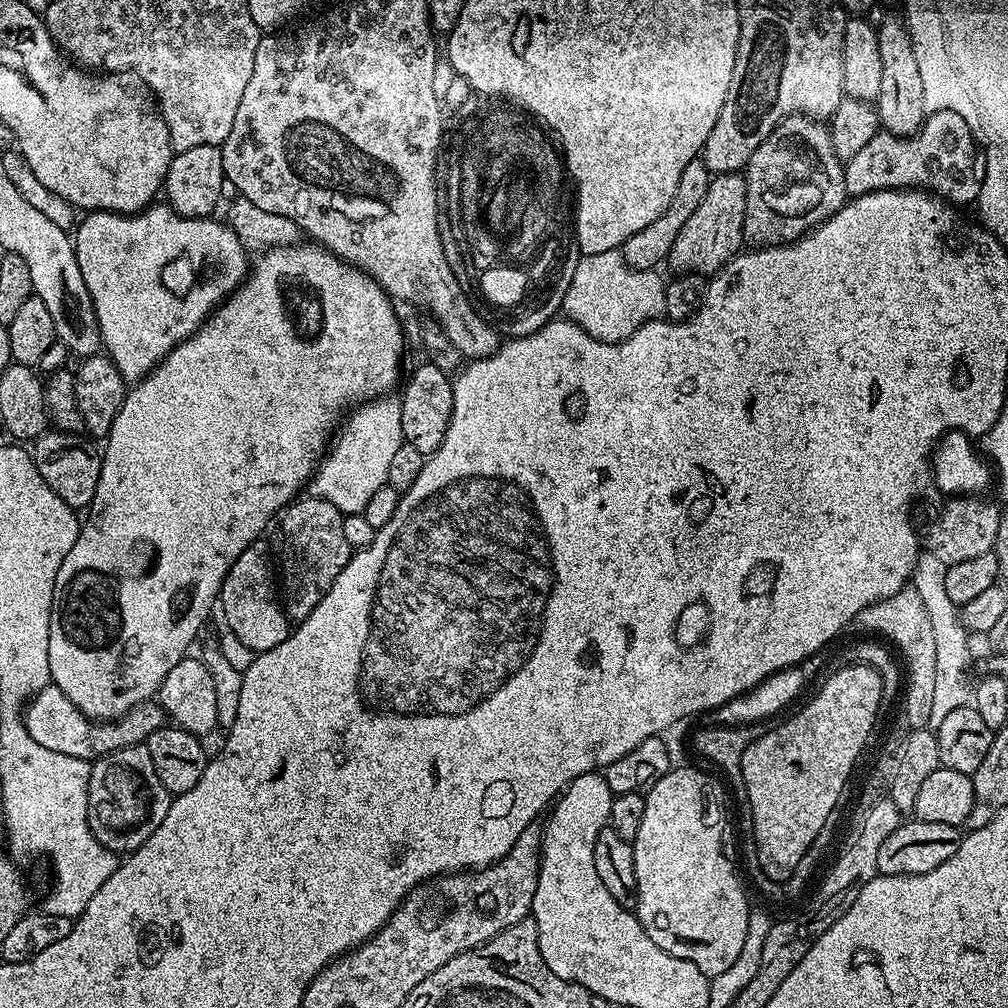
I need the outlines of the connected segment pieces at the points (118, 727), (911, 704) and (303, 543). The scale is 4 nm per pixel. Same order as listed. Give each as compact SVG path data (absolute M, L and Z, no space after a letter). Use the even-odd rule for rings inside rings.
M50 682L27 701L23 722L30 737L39 745L46 746L47 750L92 762L114 750L145 743L154 730L165 727L166 713L159 703L149 702L134 706L117 720L93 722L85 712L78 710L78 706L74 706L74 702L70 702L70 698L66 698L66 694L62 694L59 686Z
M905 586L901 592L894 594L890 598L880 600L876 604L868 604L860 611L858 624L864 628L869 628L872 632L881 632L885 636L885 641L893 640L896 643L895 651L904 655L902 659L903 667L908 667L906 672L906 683L902 688L902 700L904 698L904 716L908 719L907 727L927 728L930 722L930 709L933 706L934 681L937 674L937 649L934 646L933 627L930 624L930 614L927 613L925 603L912 586Z
M311 494L293 500L279 517L278 525L280 524L280 532L284 535L284 553L278 556L278 564L282 569L282 603L289 621L305 620L314 610L314 606L322 602L330 586L334 586L334 578L342 574L346 562L350 562L354 549L350 542L346 542L346 533L342 531L344 517L345 513L340 512L338 506L334 506L334 502L326 502Z

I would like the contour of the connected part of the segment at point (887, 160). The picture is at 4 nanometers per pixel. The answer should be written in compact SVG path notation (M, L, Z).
M952 110L928 112L915 136L876 132L854 158L844 164L844 190L849 197L890 188L918 188L953 206L975 205L980 199L984 161L965 118Z

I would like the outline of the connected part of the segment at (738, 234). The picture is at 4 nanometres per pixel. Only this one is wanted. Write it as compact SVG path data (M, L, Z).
M740 172L715 173L710 190L706 190L706 198L702 198L698 210L694 210L694 215L686 221L686 226L678 230L678 238L674 238L667 263L673 264L680 274L696 272L705 278L711 277L741 251L745 243L745 218L746 182L743 175Z

